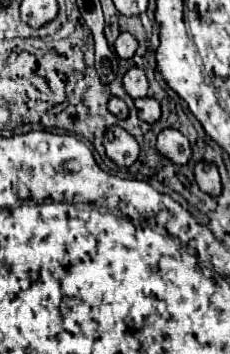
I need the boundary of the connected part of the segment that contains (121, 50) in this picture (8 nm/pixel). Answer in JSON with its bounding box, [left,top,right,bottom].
[115,33,137,59]

